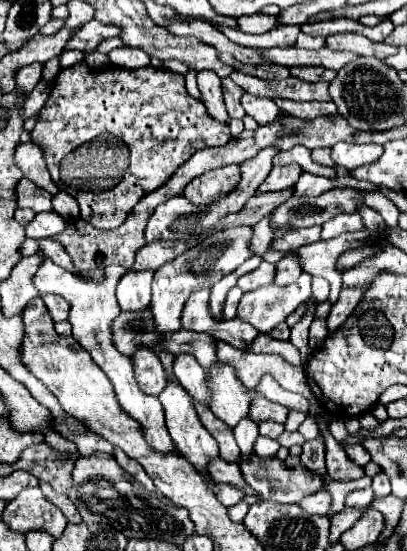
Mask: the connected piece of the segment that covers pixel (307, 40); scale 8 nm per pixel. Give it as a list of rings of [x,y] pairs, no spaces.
[[[300,32],[298,34],[298,38],[296,38],[296,42],[294,42],[294,46],[296,48],[320,48],[324,42],[322,42],[324,38],[314,38],[314,36],[306,36],[304,32]]]

